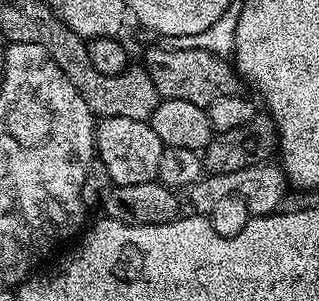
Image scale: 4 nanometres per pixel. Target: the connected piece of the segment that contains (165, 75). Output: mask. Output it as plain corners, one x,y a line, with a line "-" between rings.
152,47
142,60
142,66
148,72
150,81
154,81
161,99
190,101
190,105
207,109
220,97
234,95
241,90
242,80
227,58
202,49
168,47

